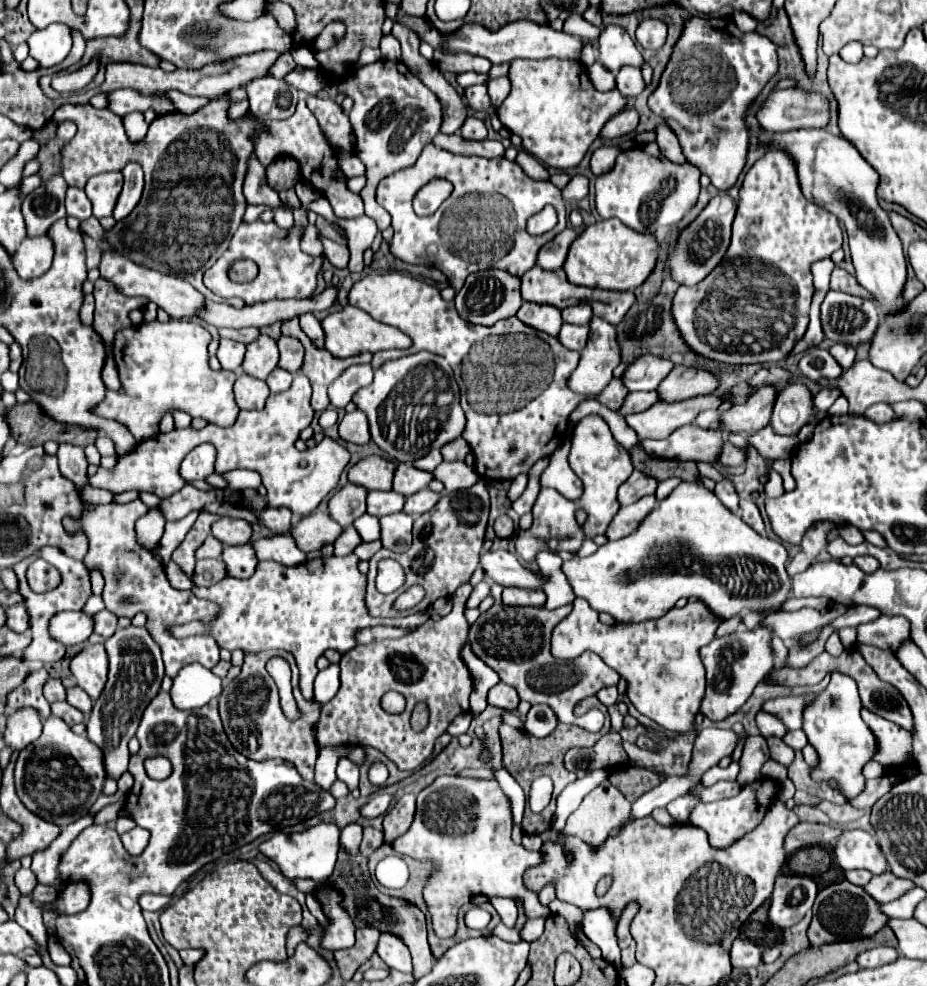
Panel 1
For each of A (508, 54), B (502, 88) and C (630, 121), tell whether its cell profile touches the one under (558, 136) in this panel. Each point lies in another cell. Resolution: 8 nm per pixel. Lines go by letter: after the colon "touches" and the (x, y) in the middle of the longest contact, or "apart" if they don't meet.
A: touches (545, 58)
B: touches (507, 95)
C: touches (607, 121)

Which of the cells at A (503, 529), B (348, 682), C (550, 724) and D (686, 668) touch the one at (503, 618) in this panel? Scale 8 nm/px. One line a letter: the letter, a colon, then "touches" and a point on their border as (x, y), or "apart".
A: apart
B: touches (468, 633)
C: touches (551, 708)
D: touches (582, 652)

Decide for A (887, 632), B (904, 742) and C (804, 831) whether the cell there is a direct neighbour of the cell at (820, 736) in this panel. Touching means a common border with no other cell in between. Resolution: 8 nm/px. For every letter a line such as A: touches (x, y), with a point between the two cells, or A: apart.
A: apart
B: touches (870, 730)
C: apart

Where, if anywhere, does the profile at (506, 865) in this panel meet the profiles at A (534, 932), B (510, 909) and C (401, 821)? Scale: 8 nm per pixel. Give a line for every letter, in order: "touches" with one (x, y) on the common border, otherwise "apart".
A: touches (537, 917)
B: touches (502, 897)
C: touches (411, 823)

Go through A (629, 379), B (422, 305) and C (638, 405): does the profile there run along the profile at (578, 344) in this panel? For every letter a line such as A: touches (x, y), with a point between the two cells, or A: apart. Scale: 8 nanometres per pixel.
A: apart
B: touches (566, 346)
C: apart

